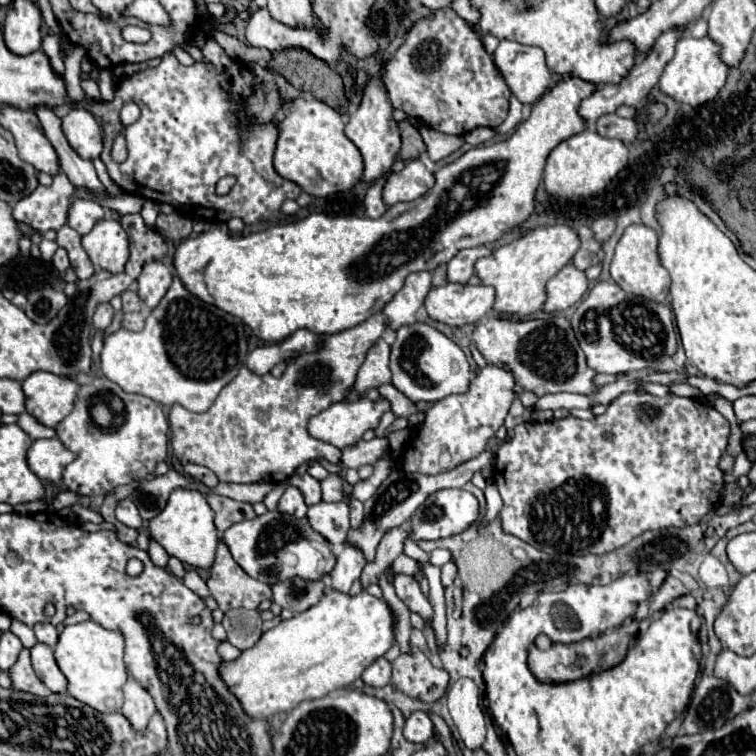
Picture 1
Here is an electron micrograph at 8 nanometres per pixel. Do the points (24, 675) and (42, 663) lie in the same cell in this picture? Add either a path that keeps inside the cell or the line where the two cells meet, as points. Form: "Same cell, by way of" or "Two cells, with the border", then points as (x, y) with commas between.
Two cells, with the border (30, 649), (30, 658), (33, 669), (35, 670), (37, 677), (39, 677), (39, 679), (45, 684), (45, 687), (48, 687), (52, 691), (52, 694)

